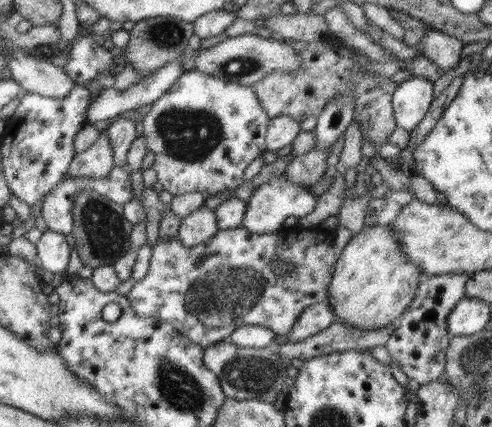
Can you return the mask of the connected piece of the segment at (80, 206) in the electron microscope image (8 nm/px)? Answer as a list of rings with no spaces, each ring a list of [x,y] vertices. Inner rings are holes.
[[[85,189],[77,193],[71,208],[74,224],[71,234],[75,237],[74,246],[83,265],[91,268],[113,266],[117,259],[130,251],[130,232],[133,223],[124,217],[122,204],[114,203],[114,200],[101,193]]]

